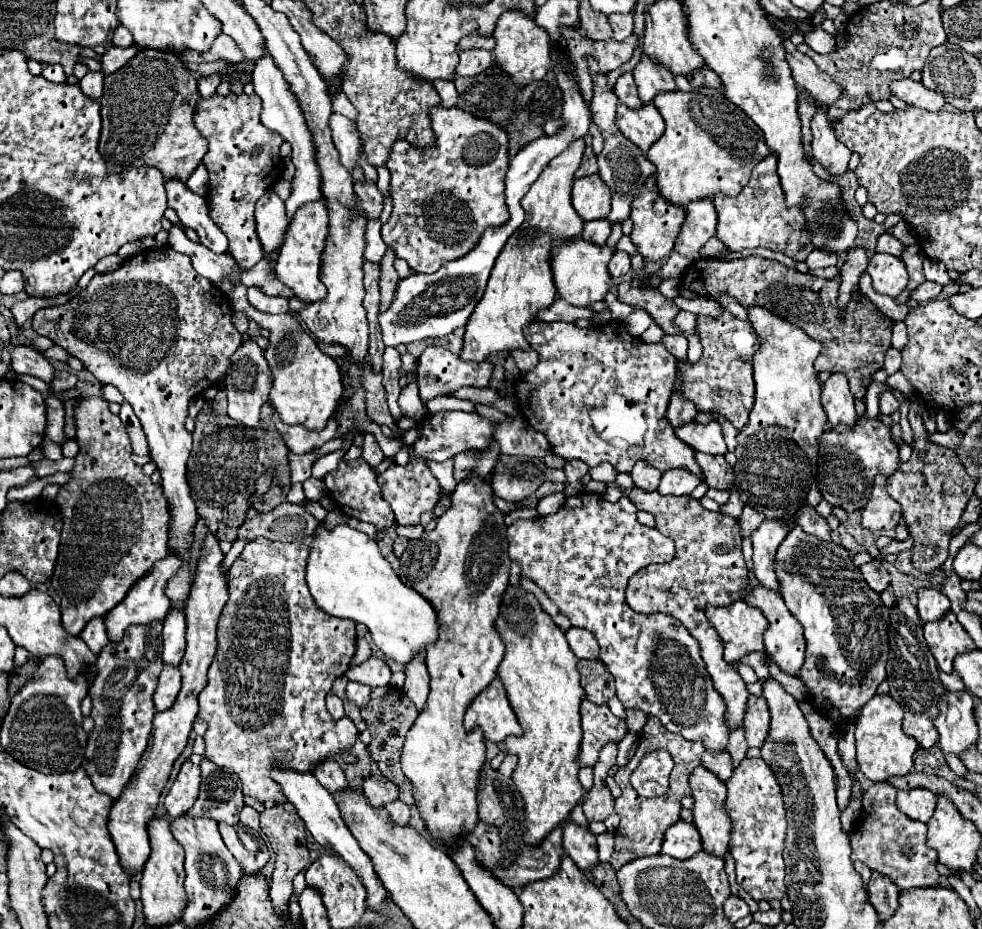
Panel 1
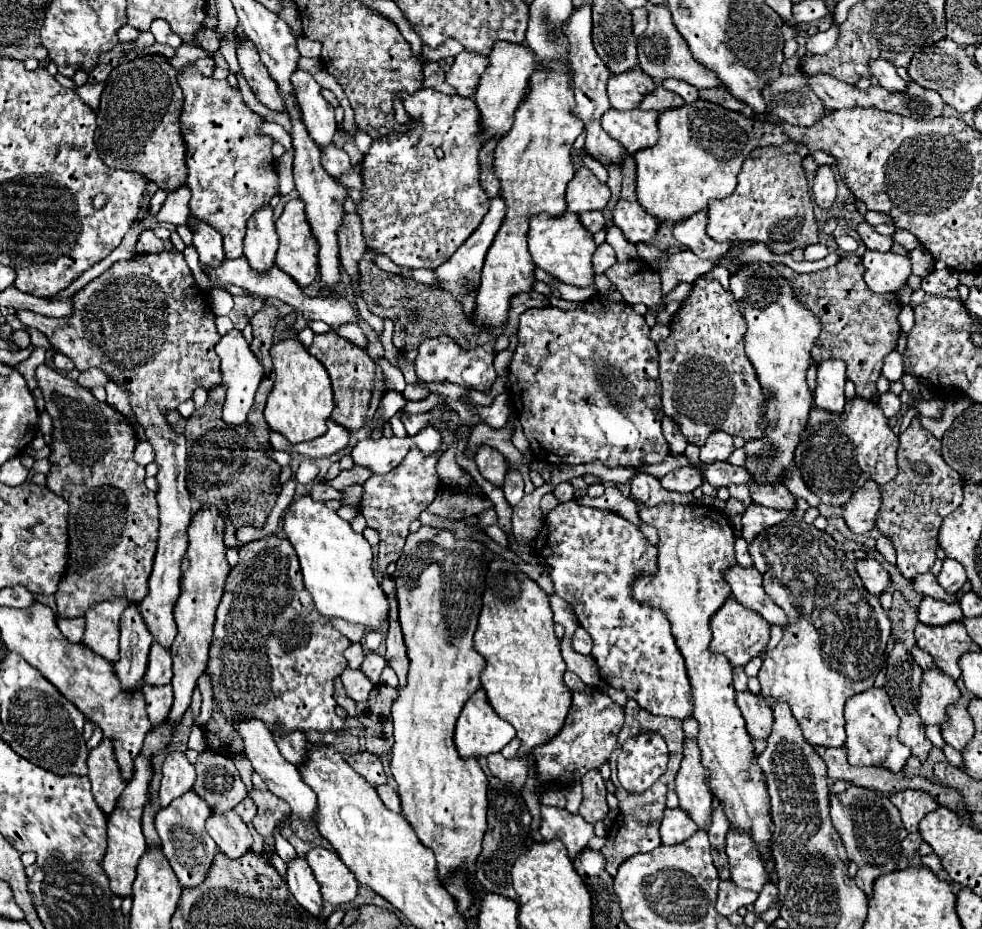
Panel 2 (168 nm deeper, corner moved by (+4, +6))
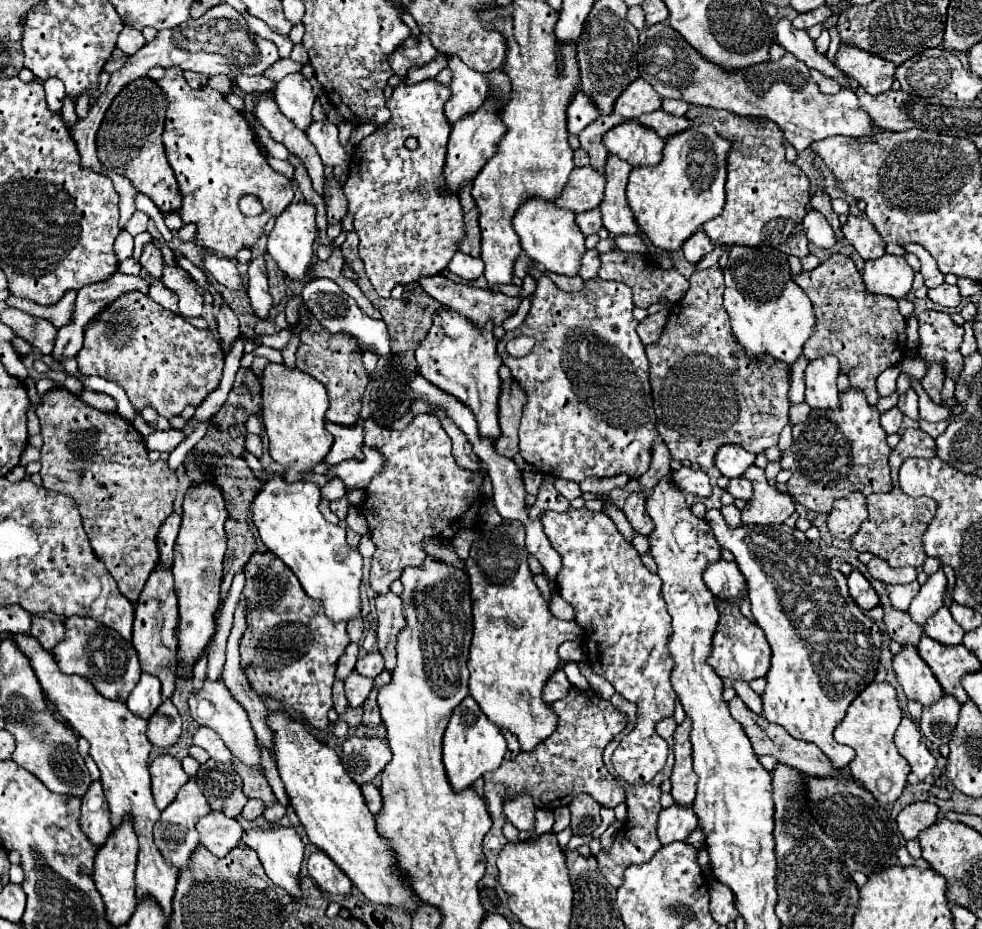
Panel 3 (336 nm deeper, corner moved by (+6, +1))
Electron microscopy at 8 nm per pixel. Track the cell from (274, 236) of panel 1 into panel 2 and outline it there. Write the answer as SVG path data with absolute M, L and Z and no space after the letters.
M267 205L263 209L257 209L253 217L249 217L247 221L245 257L249 259L249 265L255 271L263 273L273 265L277 247L279 247L279 235L275 233L273 207Z

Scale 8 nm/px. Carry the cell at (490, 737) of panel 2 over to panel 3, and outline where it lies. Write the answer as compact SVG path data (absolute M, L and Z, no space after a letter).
M465 696L459 706L455 706L447 730L443 734L443 764L453 792L463 792L475 784L485 772L497 770L503 762L507 742L501 736L499 728L481 712L477 702L471 696Z

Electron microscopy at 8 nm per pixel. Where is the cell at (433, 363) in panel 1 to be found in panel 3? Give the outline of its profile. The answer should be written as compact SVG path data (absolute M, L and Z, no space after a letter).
M443 308L433 316L433 326L429 328L427 338L415 350L419 374L425 376L431 384L445 390L463 402L477 420L481 438L491 438L493 442L501 436L501 428L497 422L497 398L501 378L497 374L503 364L497 354L497 338L493 336L493 322L487 322L485 328L475 326L463 314Z

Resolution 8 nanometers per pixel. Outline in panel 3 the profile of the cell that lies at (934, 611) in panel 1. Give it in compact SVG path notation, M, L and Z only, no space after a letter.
M941 608L941 610L937 610L937 614L933 614L927 620L925 634L945 646L957 646L963 642L965 630L961 630L961 626L957 626L957 622L953 622L949 608Z

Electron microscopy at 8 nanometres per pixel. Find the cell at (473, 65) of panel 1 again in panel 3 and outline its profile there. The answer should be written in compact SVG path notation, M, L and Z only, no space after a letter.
M457 56L449 58L449 68L453 70L453 80L449 84L451 98L449 104L445 104L445 116L447 122L453 126L485 104L489 96L489 82L483 74L471 70Z

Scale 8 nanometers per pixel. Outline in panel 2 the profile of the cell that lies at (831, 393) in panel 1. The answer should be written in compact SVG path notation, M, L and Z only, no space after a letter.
M829 359L817 365L815 405L831 413L841 413L845 405L845 379L843 361Z

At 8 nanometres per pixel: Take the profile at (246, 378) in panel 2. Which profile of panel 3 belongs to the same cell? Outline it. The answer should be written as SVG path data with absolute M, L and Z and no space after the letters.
M225 302L223 308L219 310L219 316L217 316L217 330L219 330L219 336L223 342L231 344L237 336L239 336L239 320L237 316L233 314L233 310L229 308L229 304Z

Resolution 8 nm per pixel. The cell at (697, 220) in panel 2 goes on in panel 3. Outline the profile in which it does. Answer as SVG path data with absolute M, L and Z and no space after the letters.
M697 230L685 244L683 244L683 254L691 264L699 264L703 256L713 252L715 244L709 240L709 236L703 230Z

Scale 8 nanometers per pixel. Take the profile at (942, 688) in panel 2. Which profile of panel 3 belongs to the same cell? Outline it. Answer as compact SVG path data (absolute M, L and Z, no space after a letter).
M903 644L901 652L893 656L893 672L909 700L919 700L923 706L929 706L943 696L937 678L911 644Z

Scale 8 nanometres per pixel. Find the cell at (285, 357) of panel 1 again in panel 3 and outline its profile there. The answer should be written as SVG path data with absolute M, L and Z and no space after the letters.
M269 362L261 376L263 396L263 426L269 438L269 454L275 462L283 464L285 474L293 480L301 480L305 472L311 472L325 454L329 454L333 436L325 430L325 412L329 398L325 386L299 370L289 370L283 364Z

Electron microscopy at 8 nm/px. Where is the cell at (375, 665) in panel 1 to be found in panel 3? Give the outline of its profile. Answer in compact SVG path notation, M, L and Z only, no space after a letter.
M369 652L365 658L357 660L357 666L355 666L355 670L361 676L371 676L371 678L375 678L377 674L381 674L383 668L385 666L383 666L383 658L381 658L379 652Z

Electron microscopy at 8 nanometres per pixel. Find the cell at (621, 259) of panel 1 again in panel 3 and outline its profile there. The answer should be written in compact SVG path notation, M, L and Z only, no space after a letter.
M587 250L583 254L583 260L581 260L581 270L579 270L579 276L583 280L589 280L589 278L595 278L597 272L599 272L599 252L597 250Z

